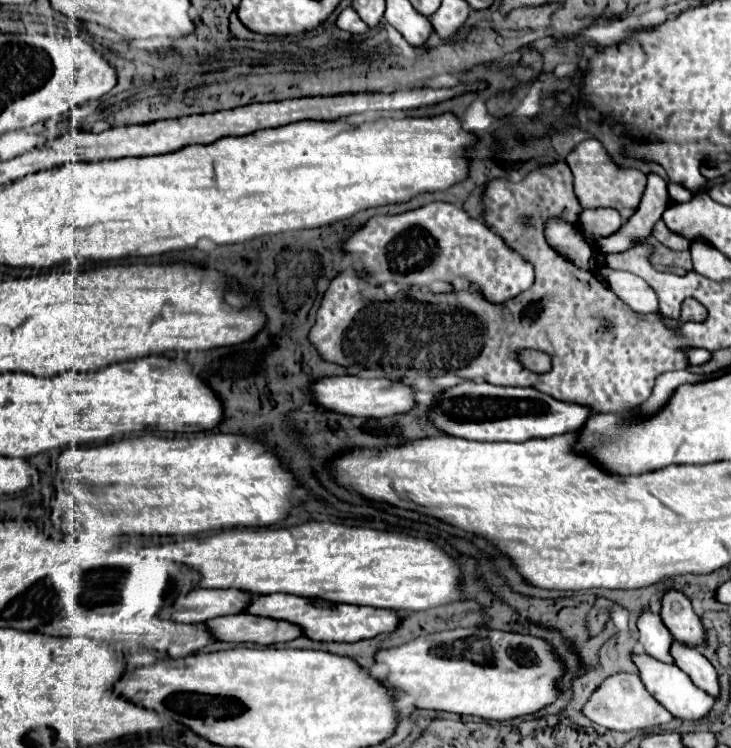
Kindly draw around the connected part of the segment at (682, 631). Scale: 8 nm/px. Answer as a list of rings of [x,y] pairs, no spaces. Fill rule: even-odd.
[[[670,589],[662,597],[662,609],[660,609],[662,623],[668,627],[672,637],[680,643],[692,645],[692,647],[704,647],[704,627],[700,617],[692,611],[690,599],[676,591]]]

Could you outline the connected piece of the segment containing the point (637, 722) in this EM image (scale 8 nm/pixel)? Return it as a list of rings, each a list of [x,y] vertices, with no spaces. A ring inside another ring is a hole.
[[[614,673],[610,677],[606,677],[600,687],[596,691],[592,691],[592,695],[588,697],[586,705],[582,707],[582,713],[606,727],[606,729],[614,729],[614,731],[640,731],[640,729],[654,729],[660,725],[670,723],[674,717],[670,715],[670,711],[666,711],[640,683],[640,679],[634,673]]]

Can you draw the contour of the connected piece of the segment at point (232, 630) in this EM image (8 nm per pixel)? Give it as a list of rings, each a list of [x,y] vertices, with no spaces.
[[[246,613],[224,615],[220,619],[206,621],[206,627],[208,631],[212,631],[212,635],[216,635],[216,641],[232,641],[232,643],[274,645],[302,635],[300,627],[292,623]]]

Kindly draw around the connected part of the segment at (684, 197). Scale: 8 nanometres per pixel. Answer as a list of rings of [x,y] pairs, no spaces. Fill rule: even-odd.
[[[668,183],[668,195],[678,201],[678,203],[684,203],[684,201],[690,201],[690,193],[686,191],[686,187],[678,185],[678,183]]]

